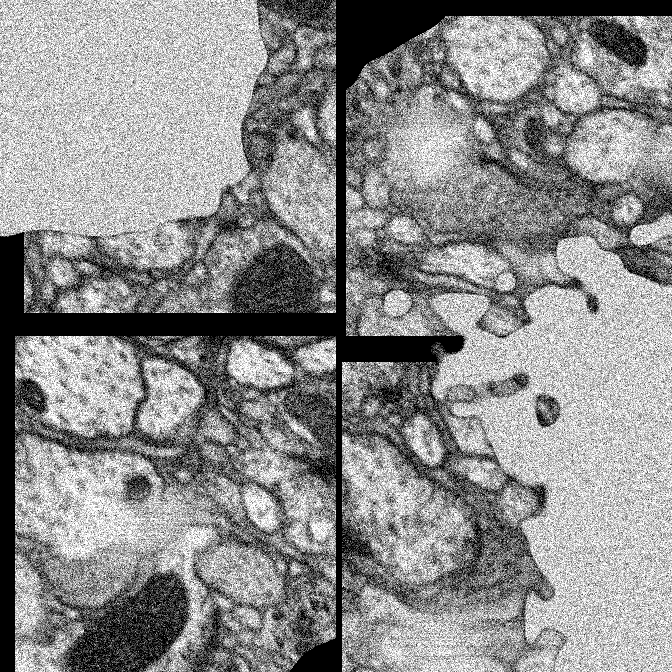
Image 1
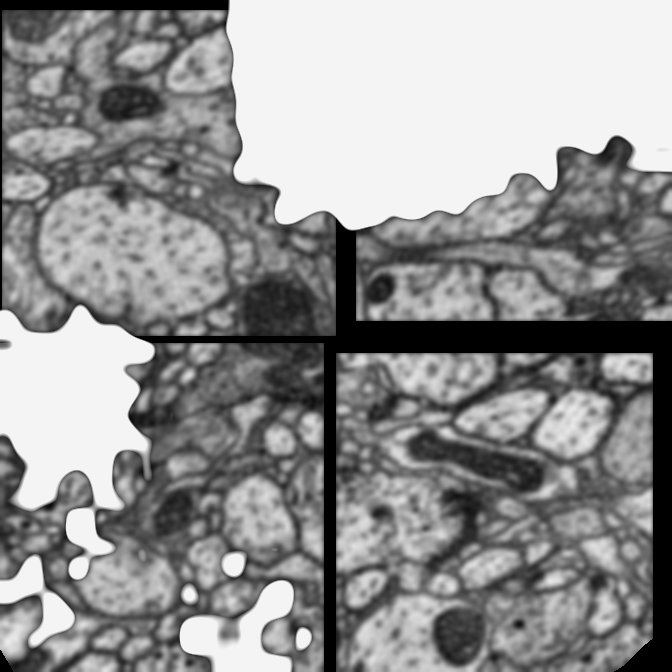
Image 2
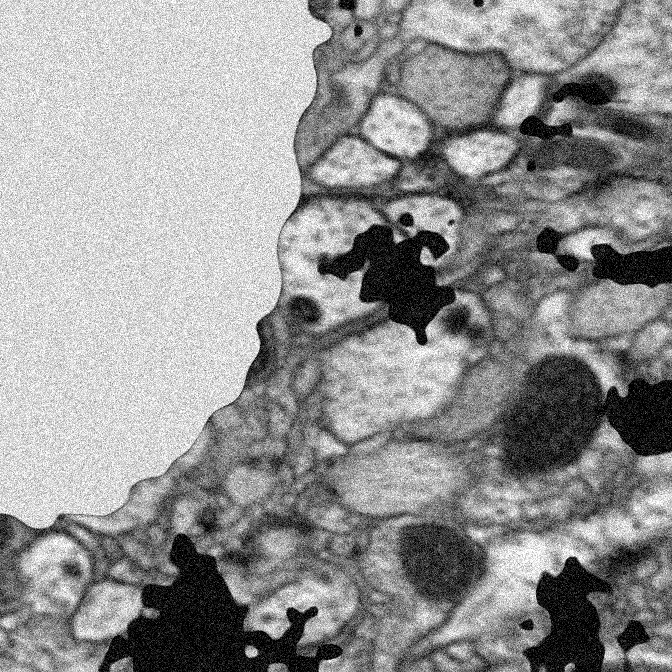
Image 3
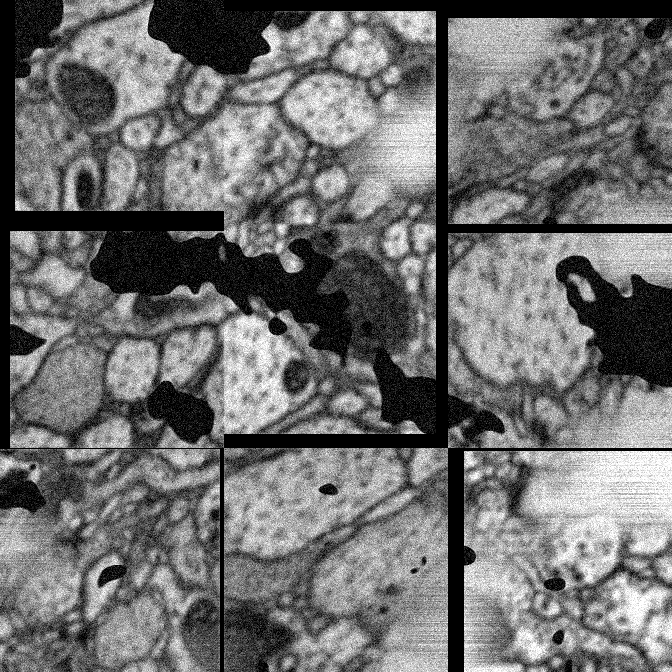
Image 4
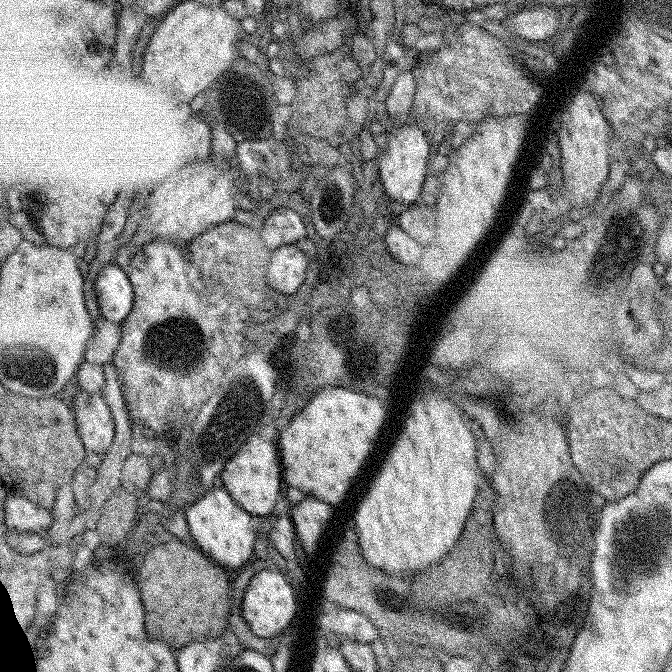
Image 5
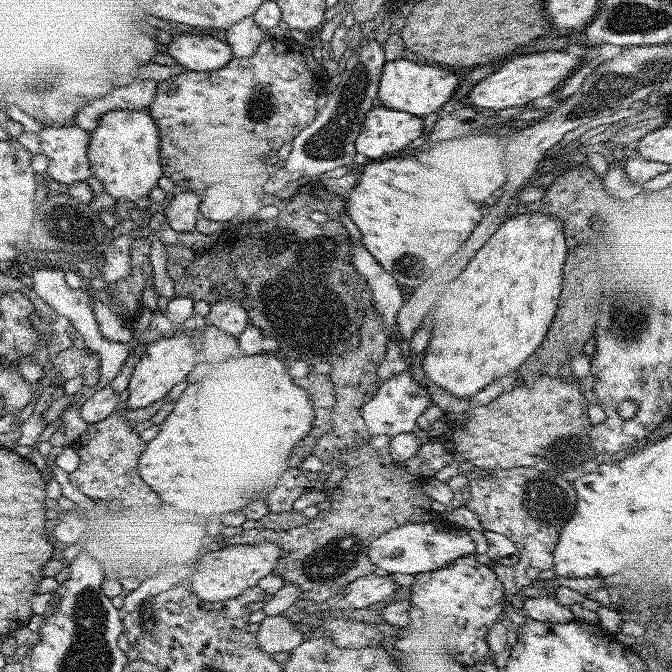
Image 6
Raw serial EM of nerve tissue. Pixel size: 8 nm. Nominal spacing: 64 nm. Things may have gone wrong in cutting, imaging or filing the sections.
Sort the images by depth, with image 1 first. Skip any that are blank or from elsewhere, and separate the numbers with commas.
1, 3, 4, 2, 6, 5

